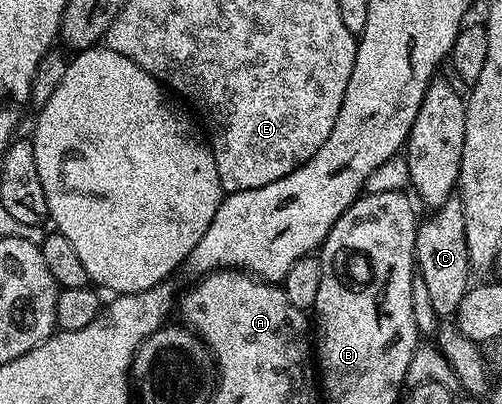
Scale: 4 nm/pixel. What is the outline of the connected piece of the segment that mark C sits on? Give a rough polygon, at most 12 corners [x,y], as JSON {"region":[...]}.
{"region":[[445,200],[417,225],[414,262],[432,310],[457,313],[472,269],[464,210]]}

